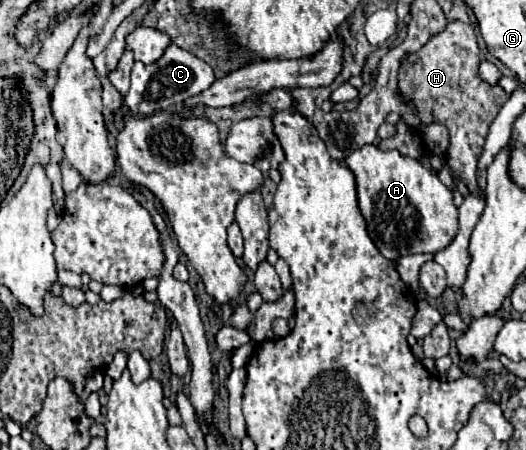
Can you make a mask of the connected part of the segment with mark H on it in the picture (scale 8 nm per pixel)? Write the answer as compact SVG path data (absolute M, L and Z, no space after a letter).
M450 21L420 51L408 55L400 67L398 89L412 99L422 123L444 123L450 131L450 151L446 163L452 175L460 177L470 191L476 191L476 163L494 115L508 101L508 93L498 85L488 85L478 77L478 45L470 23Z

